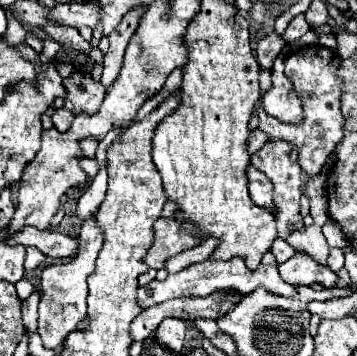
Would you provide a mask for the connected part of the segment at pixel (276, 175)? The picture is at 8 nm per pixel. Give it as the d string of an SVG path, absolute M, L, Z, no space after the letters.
M268 141L260 151L256 151L250 163L266 173L274 185L274 217L278 227L278 237L288 239L292 231L304 231L304 219L300 215L300 195L302 195L302 169L298 165L298 151L286 141Z

